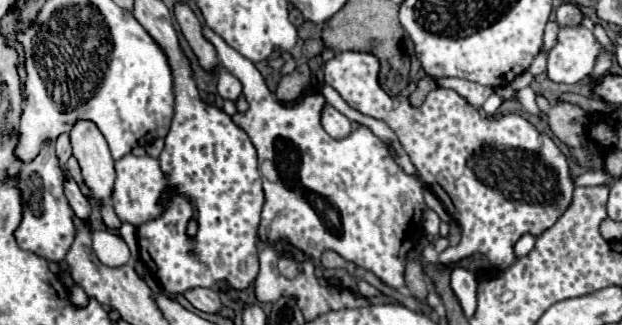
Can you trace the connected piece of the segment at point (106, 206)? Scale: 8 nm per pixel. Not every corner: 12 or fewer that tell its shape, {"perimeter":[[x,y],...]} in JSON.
{"perimeter":[[109,202],[99,212],[107,228],[121,228],[121,220]]}

